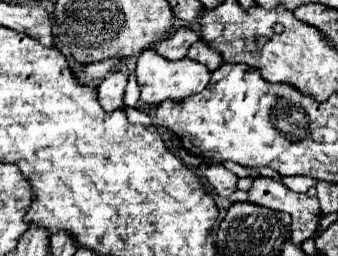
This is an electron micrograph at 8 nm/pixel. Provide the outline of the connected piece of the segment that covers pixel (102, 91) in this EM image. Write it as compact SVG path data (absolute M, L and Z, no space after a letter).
M111 72L107 78L103 78L97 86L97 98L99 104L105 110L117 110L123 108L123 94L125 94L125 84L127 76L121 72Z

